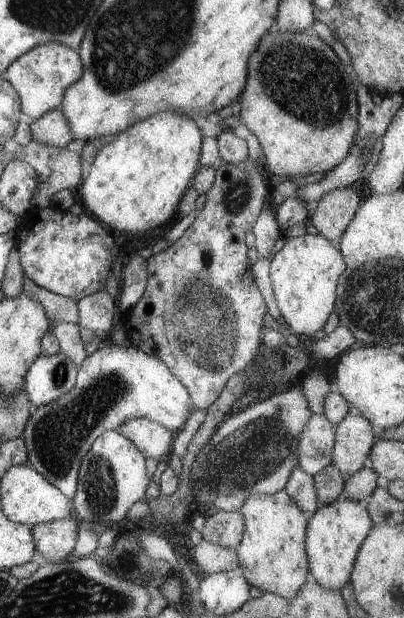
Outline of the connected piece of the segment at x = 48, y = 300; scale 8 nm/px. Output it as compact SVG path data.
M23 278L23 293L41 303L53 326L58 323L76 323L78 320L77 302L71 298L54 294L38 286L31 278Z

